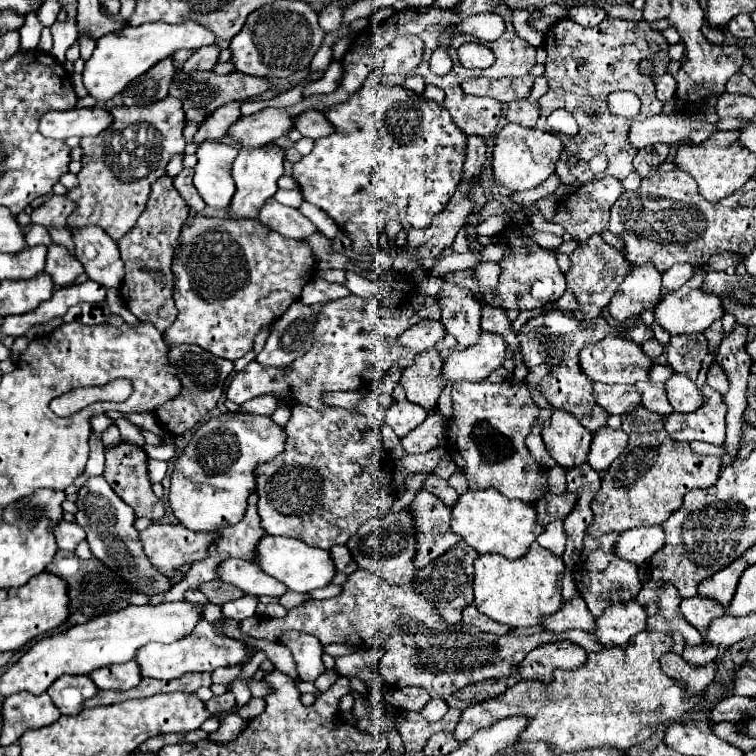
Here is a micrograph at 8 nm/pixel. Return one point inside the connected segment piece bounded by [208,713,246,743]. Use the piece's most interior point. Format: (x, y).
(232, 726)

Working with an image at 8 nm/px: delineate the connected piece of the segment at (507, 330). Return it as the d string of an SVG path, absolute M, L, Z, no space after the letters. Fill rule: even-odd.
M482 307L482 331L492 331L492 333L502 335L508 343L508 349L514 351L514 363L522 365L520 345L518 345L518 339L510 327L506 311L498 311L496 307Z

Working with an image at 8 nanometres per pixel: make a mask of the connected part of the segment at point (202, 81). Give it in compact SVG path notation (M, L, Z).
M176 71L172 83L170 83L170 95L180 99L184 105L186 121L200 125L208 115L212 115L218 107L232 103L232 101L244 101L256 95L262 95L270 89L276 89L268 79L264 77L252 77L240 71L228 73L228 75L216 75L214 71Z

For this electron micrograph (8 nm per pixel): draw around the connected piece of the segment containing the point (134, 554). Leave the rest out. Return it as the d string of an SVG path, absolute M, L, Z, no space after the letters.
M92 477L86 481L86 485L78 491L78 513L76 523L86 531L88 545L96 559L100 559L108 569L112 569L116 575L120 575L134 591L144 593L148 597L162 595L170 591L172 583L170 577L162 575L146 557L138 531L134 527L136 515L130 505L126 505L106 483L104 477Z

